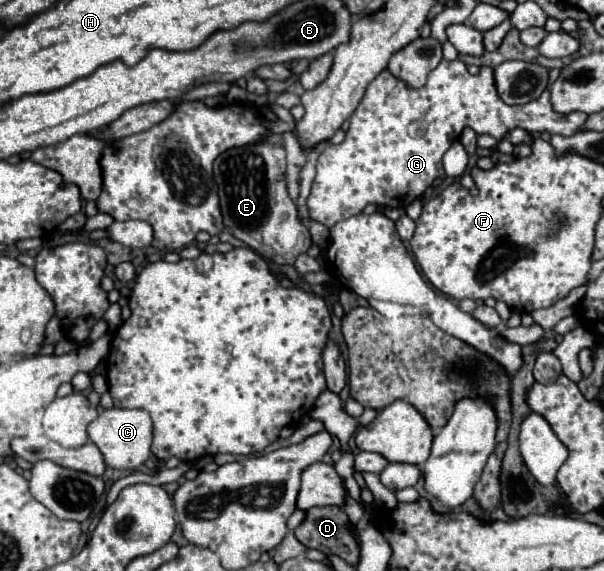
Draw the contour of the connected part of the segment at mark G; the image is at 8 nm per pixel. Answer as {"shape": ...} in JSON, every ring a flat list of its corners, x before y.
{"shape":[[442,60,422,88,412,88,388,70,382,70,370,82,352,114,344,142,328,146,318,156,318,172,308,198,310,218,330,228,342,218,360,214,368,204,384,208,410,206,436,178,444,176,442,156,460,138,464,128,496,140,518,126,526,132,570,136,582,130,586,118,582,112,570,112,566,116,554,112,548,90,524,106,504,104,494,86,494,70,488,66,482,66,478,74,470,74,464,62]]}

